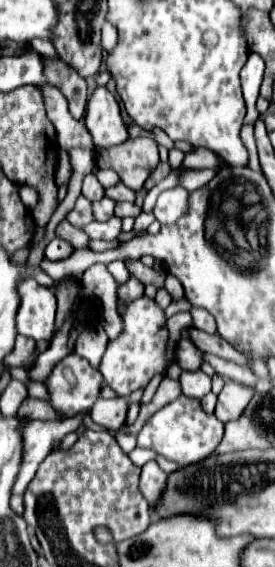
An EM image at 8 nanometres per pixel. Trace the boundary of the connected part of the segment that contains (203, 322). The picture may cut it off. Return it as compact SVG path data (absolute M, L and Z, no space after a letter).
M192 308L190 314L192 314L192 318L194 318L194 326L196 326L198 330L210 332L210 318L212 318L210 312L206 312L204 308Z

